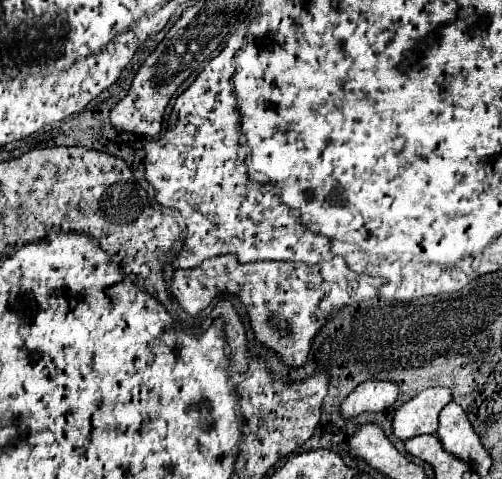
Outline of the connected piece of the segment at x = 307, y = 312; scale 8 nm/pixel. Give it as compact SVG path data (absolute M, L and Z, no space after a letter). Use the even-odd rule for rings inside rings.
M227 254L208 258L192 270L176 270L172 294L190 316L202 312L220 290L224 294L238 294L242 304L248 308L256 340L278 352L288 366L296 368L306 362L312 338L322 328L326 318L342 306L372 298L380 284L384 284L380 277L352 272L342 256L310 266L304 262L274 260L240 264L234 256ZM294 276L298 276L298 287L294 287Z

